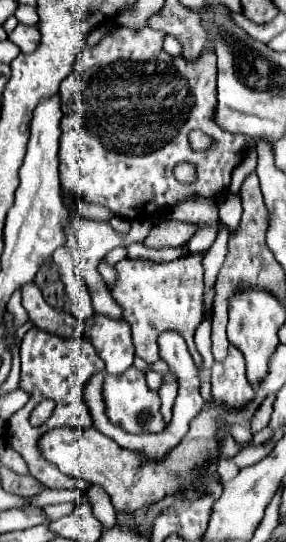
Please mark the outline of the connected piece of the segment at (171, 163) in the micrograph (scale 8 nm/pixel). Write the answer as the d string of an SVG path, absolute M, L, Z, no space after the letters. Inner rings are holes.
M118 27L114 29L110 35L106 35L98 45L94 45L94 59L96 59L96 65L90 67L88 71L84 71L78 79L78 87L80 87L80 95L78 95L78 101L80 103L68 103L64 105L64 117L62 117L62 137L60 137L60 151L58 151L58 171L60 171L60 185L64 192L69 193L74 197L81 197L84 200L96 204L102 205L102 207L108 207L114 215L120 215L120 217L126 217L126 219L140 219L140 217L150 217L154 215L156 211L164 209L164 207L170 207L190 195L204 195L204 197L210 197L210 199L216 199L216 195L220 195L220 191L224 191L228 185L230 185L230 175L232 175L232 169L242 161L240 157L240 151L244 151L252 139L250 137L240 137L240 135L232 135L232 133L226 133L222 129L218 129L212 119L214 119L214 69L216 69L216 57L214 55L202 55L196 63L188 63L188 61L182 61L182 57L170 57L164 49L162 49L162 39L164 39L164 33L158 33L158 31L152 31L150 27L134 33L132 29L128 27ZM192 129L202 129L206 135L210 135L214 139L214 145L206 151L192 151L190 145L188 145L188 133ZM180 161L186 161L186 163L194 163L196 165L196 181L190 183L190 185L184 185L180 183L176 177L174 177L174 167L176 163Z

